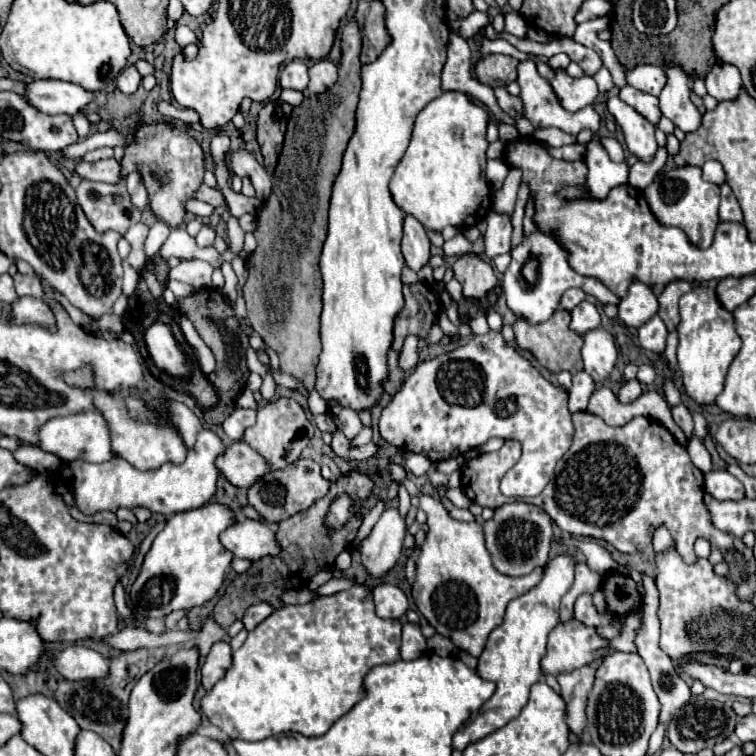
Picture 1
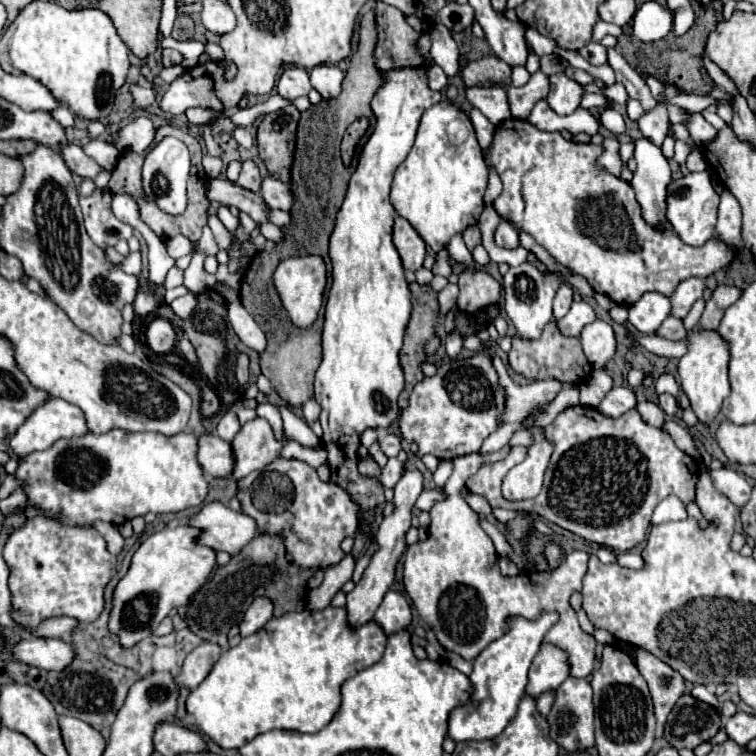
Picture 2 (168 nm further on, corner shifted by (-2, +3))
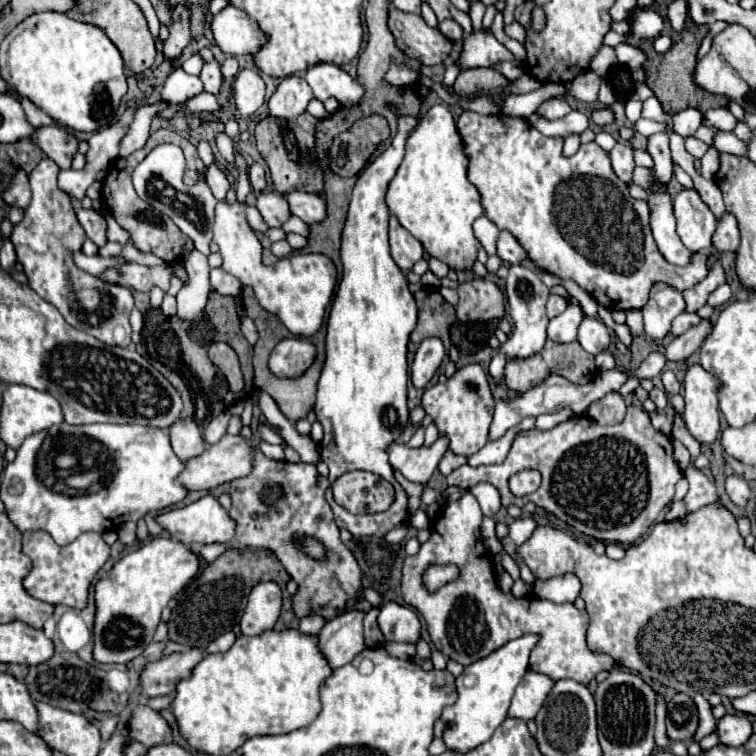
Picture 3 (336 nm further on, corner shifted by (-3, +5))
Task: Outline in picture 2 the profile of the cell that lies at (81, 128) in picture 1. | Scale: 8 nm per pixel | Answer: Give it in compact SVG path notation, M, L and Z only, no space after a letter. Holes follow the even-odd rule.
M66 106L56 108L56 110L52 112L52 116L54 116L62 126L66 126L66 128L74 126L74 122L76 122L76 116L74 116L74 114L70 112L70 108L66 108Z

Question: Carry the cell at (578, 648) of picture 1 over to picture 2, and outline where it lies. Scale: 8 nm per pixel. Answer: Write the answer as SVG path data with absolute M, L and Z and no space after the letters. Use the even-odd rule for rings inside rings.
M544 642L530 666L526 694L538 698L542 692L550 688L558 688L566 680L566 676L570 676L568 652L554 644Z

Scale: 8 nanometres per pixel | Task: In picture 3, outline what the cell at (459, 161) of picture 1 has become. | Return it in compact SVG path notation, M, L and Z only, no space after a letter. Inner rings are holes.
M435 104L407 138L405 158L389 182L385 202L399 224L423 244L429 256L445 262L453 270L471 272L481 248L471 226L485 210L479 190L467 180L467 164L469 158L463 154L451 112Z

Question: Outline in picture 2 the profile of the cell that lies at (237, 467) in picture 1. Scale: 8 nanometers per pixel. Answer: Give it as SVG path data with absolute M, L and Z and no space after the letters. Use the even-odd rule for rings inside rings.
M204 434L198 438L198 462L204 468L208 478L230 478L234 470L234 452L230 452L230 442L214 436Z

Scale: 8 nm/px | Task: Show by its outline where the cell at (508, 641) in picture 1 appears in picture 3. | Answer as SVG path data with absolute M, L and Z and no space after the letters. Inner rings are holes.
M527 634L517 640L511 640L505 646L501 646L499 650L495 650L493 654L489 654L487 658L467 666L463 670L463 674L457 676L457 680L455 680L457 702L453 706L445 708L441 714L441 720L445 724L443 742L445 742L447 750L465 754L465 752L481 746L483 742L487 742L493 736L493 732L507 718L507 710L509 710L509 702L515 692L515 686L521 682L523 674L529 670L529 654L531 654L533 646L537 644L537 640L539 640L539 636L535 636L535 634ZM467 674L475 676L473 686L467 686L467 682L465 682Z

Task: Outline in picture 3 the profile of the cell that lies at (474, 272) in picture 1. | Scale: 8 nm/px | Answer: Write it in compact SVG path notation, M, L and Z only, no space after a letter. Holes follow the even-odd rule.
M475 278L459 286L457 318L461 322L489 322L505 314L503 292L485 278Z

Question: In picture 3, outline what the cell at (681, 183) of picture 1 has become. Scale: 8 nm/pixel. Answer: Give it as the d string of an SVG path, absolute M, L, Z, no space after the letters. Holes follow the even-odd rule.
M681 190L673 198L673 214L681 242L693 252L707 252L717 220L695 190Z

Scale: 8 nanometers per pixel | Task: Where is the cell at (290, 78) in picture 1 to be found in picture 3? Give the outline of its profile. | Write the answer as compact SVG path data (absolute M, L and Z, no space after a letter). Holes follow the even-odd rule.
M287 76L281 80L279 90L269 98L269 116L279 120L291 120L307 112L307 104L313 98L309 84L299 76Z

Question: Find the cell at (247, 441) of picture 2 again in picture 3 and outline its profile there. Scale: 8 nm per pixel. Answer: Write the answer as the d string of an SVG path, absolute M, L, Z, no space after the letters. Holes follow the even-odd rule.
M223 436L215 446L207 446L203 454L189 458L185 462L183 472L179 474L179 484L185 486L185 490L211 490L225 482L231 482L235 478L247 476L251 472L253 464L253 444L249 440L243 440L241 436Z

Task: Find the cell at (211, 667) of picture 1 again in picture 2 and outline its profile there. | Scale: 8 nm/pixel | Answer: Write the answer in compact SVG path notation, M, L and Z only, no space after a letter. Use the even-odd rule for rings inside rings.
M204 642L198 648L194 648L186 656L182 672L176 676L176 684L196 688L212 672L220 654L222 654L222 648L216 642Z

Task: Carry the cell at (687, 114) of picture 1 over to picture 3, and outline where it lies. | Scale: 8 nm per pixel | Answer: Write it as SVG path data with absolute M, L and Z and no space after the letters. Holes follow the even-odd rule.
M719 132L715 136L713 146L719 152L727 152L727 154L735 154L735 156L747 156L747 142L739 140L733 132Z

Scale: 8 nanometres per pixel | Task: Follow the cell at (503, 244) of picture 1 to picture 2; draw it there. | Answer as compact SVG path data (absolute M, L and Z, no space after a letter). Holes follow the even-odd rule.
M502 220L500 226L496 228L494 240L502 248L516 248L518 246L518 232L514 230L514 226L508 220Z

